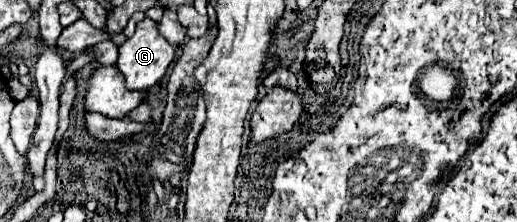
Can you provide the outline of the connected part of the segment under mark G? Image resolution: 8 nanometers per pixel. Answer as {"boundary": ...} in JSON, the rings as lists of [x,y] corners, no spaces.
{"boundary":[[[145,17],[141,23],[137,23],[135,35],[131,39],[127,39],[121,47],[119,47],[119,59],[117,59],[117,67],[119,71],[125,75],[125,85],[127,89],[139,89],[145,91],[149,87],[153,87],[167,71],[167,67],[171,65],[173,57],[175,57],[175,47],[171,43],[165,41],[165,37],[161,37],[159,25]]]}

